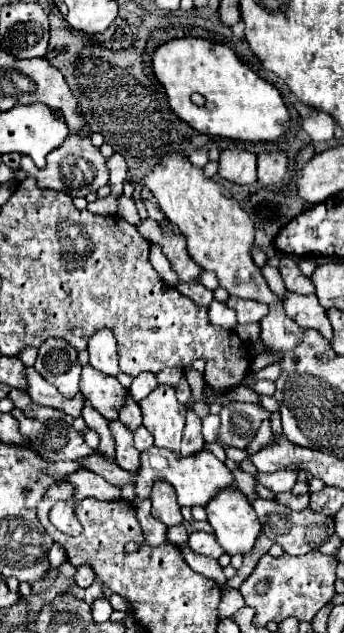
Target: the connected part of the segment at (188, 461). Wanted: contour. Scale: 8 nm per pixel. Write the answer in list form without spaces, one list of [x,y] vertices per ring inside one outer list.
[[[154,447],[154,449],[148,449],[148,451],[142,453],[142,467],[138,471],[134,503],[138,503],[140,499],[148,499],[152,483],[158,481],[158,479],[166,479],[168,483],[174,485],[180,507],[194,507],[194,505],[206,507],[210,503],[210,499],[220,489],[226,489],[226,487],[234,485],[232,471],[222,461],[218,461],[210,451],[202,451],[202,453],[192,455],[192,457],[182,457],[180,453],[170,453],[168,449]]]

